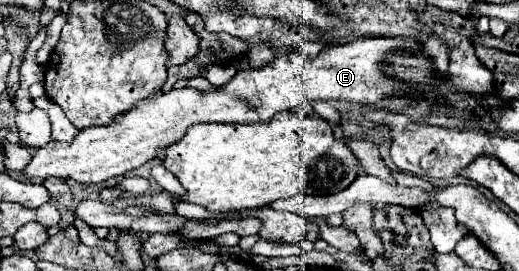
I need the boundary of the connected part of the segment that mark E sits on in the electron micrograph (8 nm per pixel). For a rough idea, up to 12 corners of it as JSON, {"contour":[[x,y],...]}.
{"contour":[[376,38],[290,52],[202,92],[154,94],[108,126],[36,150],[24,174],[104,182],[194,124],[260,124],[320,100],[406,98]]}

